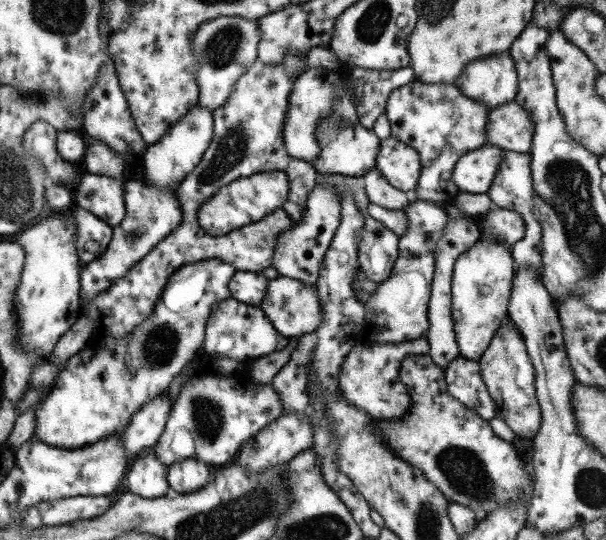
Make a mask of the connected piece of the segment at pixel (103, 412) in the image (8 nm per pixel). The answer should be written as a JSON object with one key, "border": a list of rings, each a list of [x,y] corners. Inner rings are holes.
{"border":[[[219,258],[201,260],[176,270],[163,288],[151,316],[134,329],[134,334],[131,334],[129,340],[113,338],[107,348],[97,345],[94,353],[87,355],[86,351],[81,350],[67,360],[45,402],[41,402],[35,412],[33,437],[41,439],[49,446],[70,451],[94,445],[95,442],[103,440],[103,437],[109,437],[125,428],[133,413],[153,397],[159,396],[159,393],[167,391],[175,376],[195,358],[197,350],[204,343],[205,327],[212,311],[211,305],[231,297],[229,280],[235,272],[233,264],[222,263]]]}

